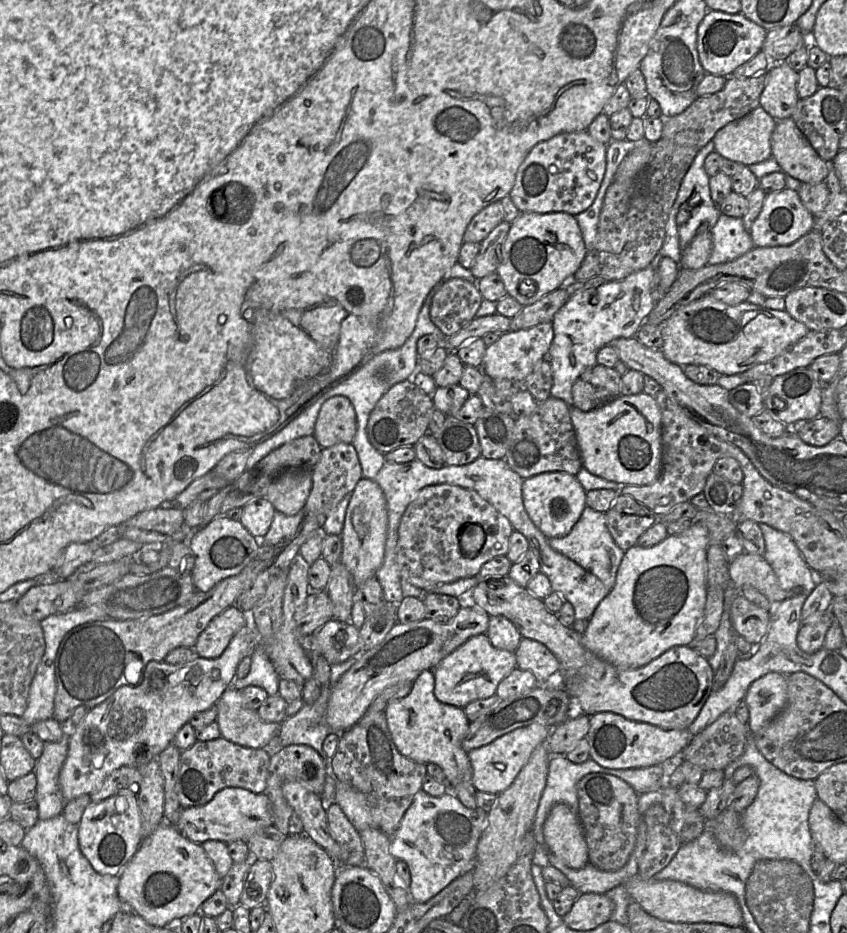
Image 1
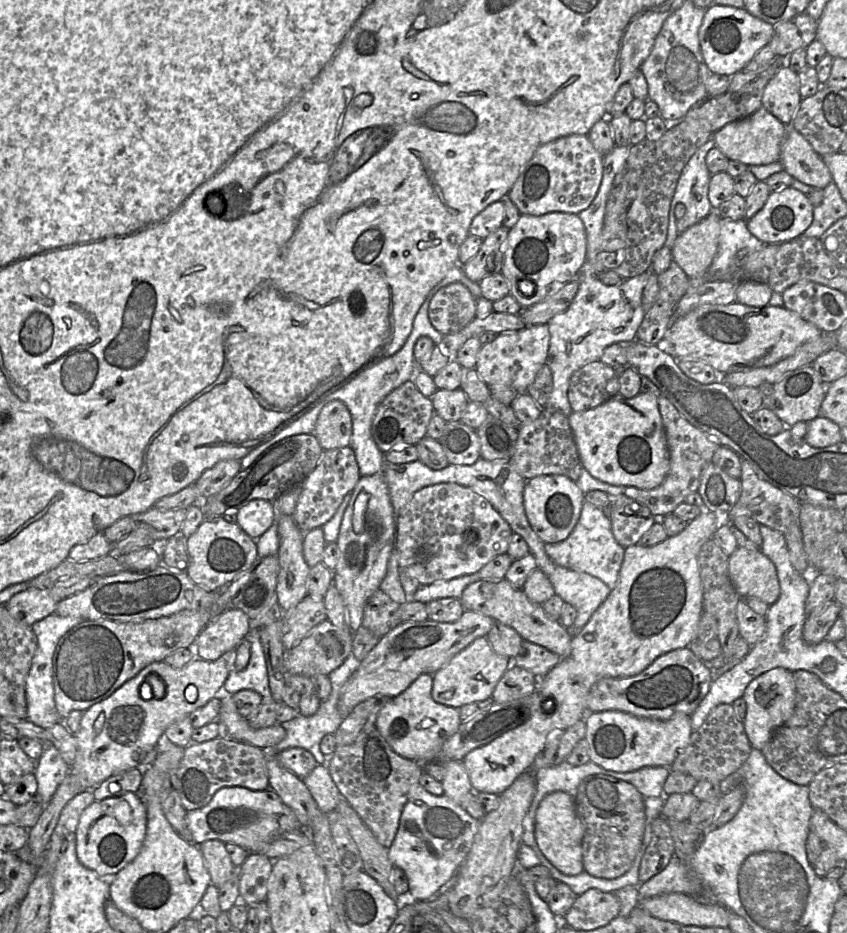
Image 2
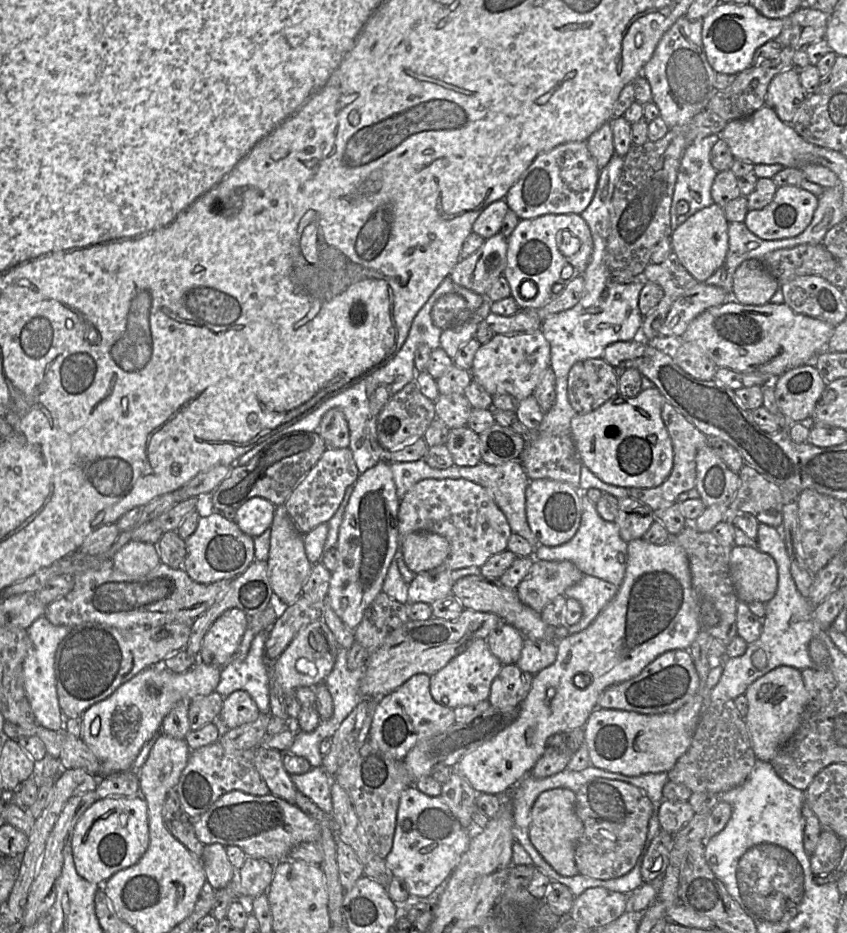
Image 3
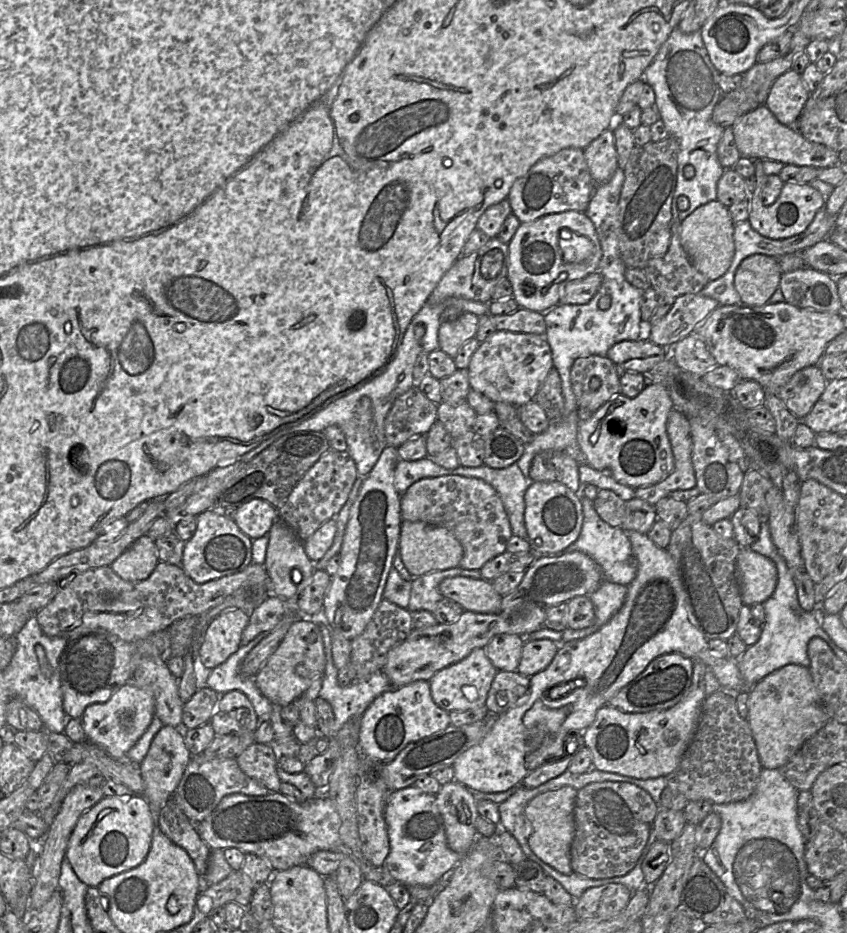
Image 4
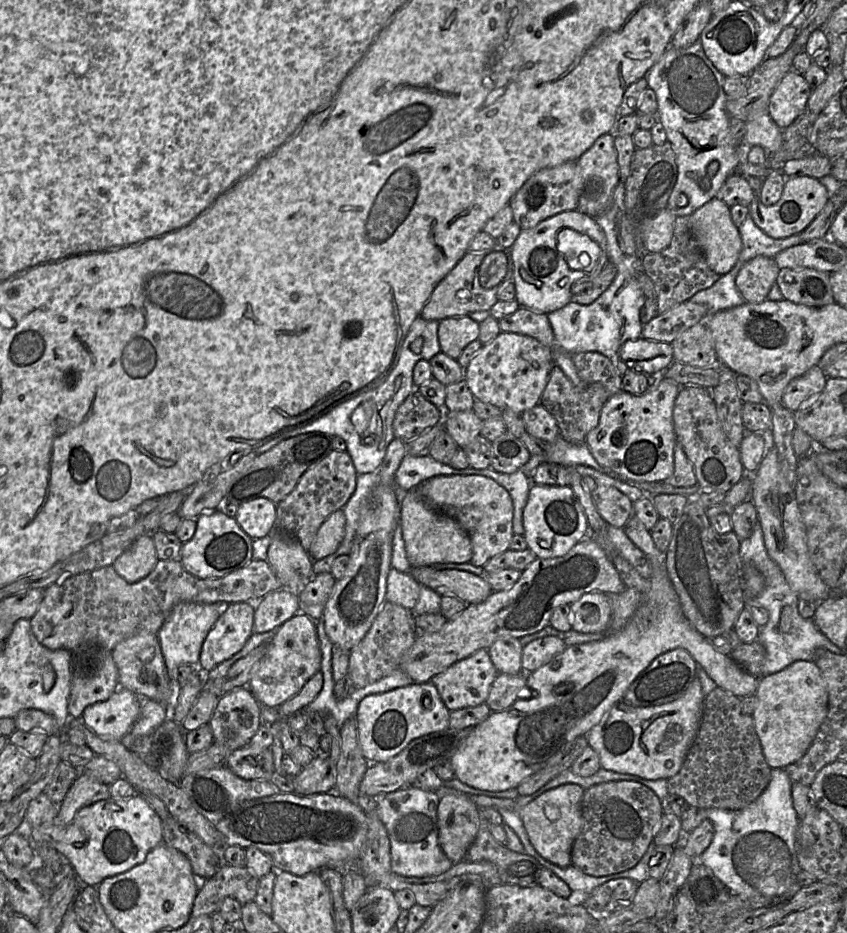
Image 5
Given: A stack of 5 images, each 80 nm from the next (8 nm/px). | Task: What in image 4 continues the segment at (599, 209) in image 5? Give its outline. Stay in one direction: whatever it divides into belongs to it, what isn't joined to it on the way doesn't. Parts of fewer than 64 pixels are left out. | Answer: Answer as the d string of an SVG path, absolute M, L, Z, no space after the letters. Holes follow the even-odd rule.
M607 129L585 149L584 156L596 185L608 182L618 168L613 129Z

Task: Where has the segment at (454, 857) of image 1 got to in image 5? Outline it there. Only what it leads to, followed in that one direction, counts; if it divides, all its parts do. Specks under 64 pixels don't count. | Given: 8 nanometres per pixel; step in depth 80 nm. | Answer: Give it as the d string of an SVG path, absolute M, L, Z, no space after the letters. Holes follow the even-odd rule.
M417 786L405 787L376 797L377 812L390 841L392 872L409 877L437 876L454 864L442 851L438 841L437 811L441 794Z

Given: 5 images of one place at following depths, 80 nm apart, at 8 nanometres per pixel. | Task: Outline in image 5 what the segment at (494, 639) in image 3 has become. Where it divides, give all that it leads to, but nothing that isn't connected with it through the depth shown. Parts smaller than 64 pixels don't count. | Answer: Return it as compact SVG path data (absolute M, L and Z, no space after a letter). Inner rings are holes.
M501 638L496 640L487 651L499 674L518 675L523 672L522 649L519 639Z

